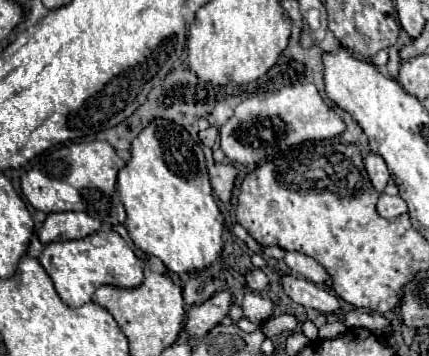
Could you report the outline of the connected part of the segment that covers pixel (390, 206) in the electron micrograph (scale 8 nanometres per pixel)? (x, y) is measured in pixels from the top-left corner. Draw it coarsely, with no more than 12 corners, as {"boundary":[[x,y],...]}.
{"boundary":[[381,194],[377,212],[383,218],[397,218],[407,212],[399,196]]}

